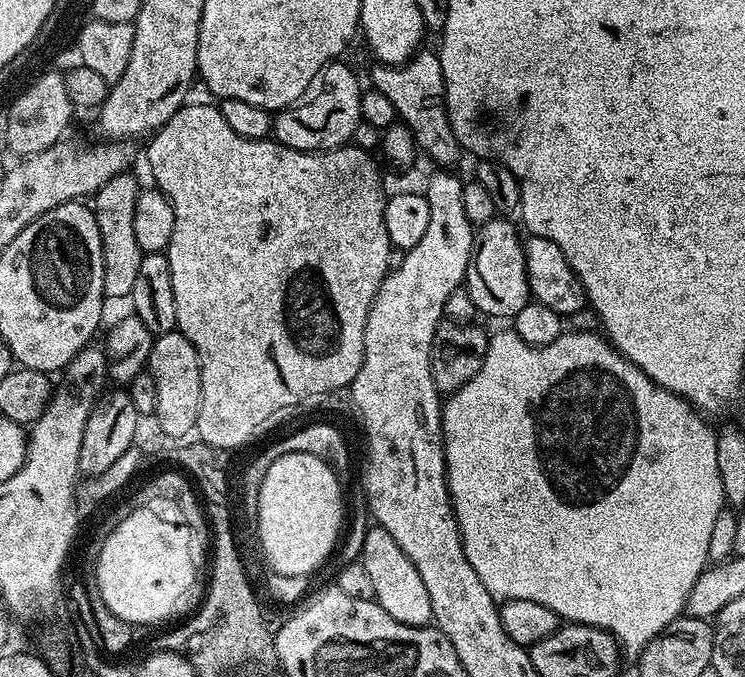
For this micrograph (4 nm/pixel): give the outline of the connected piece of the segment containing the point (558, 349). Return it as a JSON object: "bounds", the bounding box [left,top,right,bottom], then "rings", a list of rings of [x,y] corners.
{"bounds":[440,330,726,657],"rings":[[[515,330],[507,331],[496,333],[493,331],[491,333],[488,349],[482,362],[482,370],[478,370],[478,374],[474,374],[474,378],[470,378],[470,382],[466,382],[466,386],[462,386],[457,392],[451,393],[443,401],[440,413],[440,428],[444,431],[444,461],[446,462],[446,474],[448,475],[448,493],[452,499],[452,509],[460,527],[460,537],[462,538],[462,546],[466,550],[466,558],[470,562],[470,566],[474,566],[474,574],[478,574],[478,578],[482,578],[482,586],[486,586],[486,590],[490,590],[490,594],[497,602],[506,600],[538,602],[542,606],[554,610],[554,614],[559,616],[561,621],[589,624],[595,628],[606,629],[616,639],[621,653],[625,657],[639,657],[641,650],[662,629],[673,624],[675,620],[680,619],[688,603],[688,595],[694,589],[695,582],[702,575],[706,569],[706,565],[709,563],[707,551],[709,549],[710,533],[713,532],[713,525],[718,519],[719,512],[726,508],[722,478],[719,477],[718,472],[717,451],[715,450],[717,433],[714,431],[713,426],[711,428],[704,421],[707,419],[697,409],[693,408],[688,401],[683,400],[681,396],[676,396],[673,392],[666,390],[662,386],[658,386],[649,376],[642,374],[642,370],[638,370],[638,366],[634,366],[634,362],[627,360],[615,346],[609,344],[603,335],[595,332],[573,332],[566,330],[558,338],[554,338],[554,342],[550,342],[550,346],[539,348],[538,346],[530,346],[526,342],[522,342],[522,338],[518,338]]]}

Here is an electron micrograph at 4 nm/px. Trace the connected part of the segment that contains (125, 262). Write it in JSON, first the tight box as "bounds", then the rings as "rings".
{"bounds":[90,171,144,301],"rings":[[[131,171],[119,172],[106,186],[102,186],[91,197],[90,207],[96,216],[98,230],[102,238],[102,290],[109,301],[131,297],[134,281],[138,279],[138,269],[142,266],[144,251],[138,246],[134,234],[134,210],[142,185],[132,177]]]}

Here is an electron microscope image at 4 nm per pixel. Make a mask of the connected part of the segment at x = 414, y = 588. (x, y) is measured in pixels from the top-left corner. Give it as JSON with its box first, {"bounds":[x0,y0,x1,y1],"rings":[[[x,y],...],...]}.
{"bounds":[358,527,433,628],"rings":[[[369,527],[358,562],[366,566],[370,579],[374,581],[375,601],[382,606],[382,610],[386,610],[386,614],[390,614],[390,618],[398,618],[398,622],[406,622],[406,626],[419,628],[433,623],[430,593],[422,583],[422,574],[414,570],[414,562],[402,554],[402,546],[398,546],[398,542],[394,542],[394,538],[386,534],[384,528]]]}

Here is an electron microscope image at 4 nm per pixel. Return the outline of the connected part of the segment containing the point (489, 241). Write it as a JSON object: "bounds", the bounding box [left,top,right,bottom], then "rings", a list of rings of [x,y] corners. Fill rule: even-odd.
{"bounds":[466,218,530,318],"rings":[[[495,218],[475,229],[472,242],[472,261],[468,263],[466,287],[477,313],[511,318],[530,303],[524,240],[516,233],[511,219]]]}

